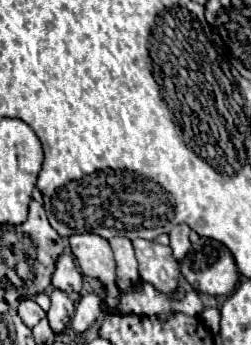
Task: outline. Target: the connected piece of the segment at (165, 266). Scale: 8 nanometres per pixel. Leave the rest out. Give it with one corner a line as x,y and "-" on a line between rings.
141,238
133,242
133,248
139,262
139,278
143,282
151,282
161,292
173,296
177,290
179,264
175,264
171,248

